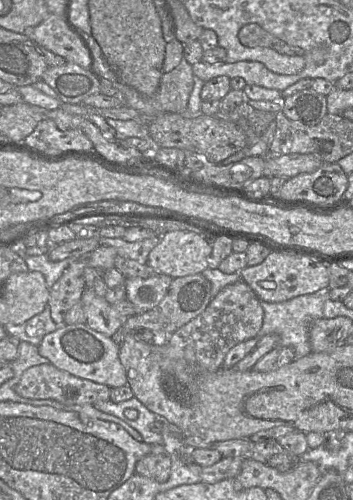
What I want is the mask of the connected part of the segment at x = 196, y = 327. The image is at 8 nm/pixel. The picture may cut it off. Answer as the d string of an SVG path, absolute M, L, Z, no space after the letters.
M240 280L224 287L203 313L169 335L164 345L147 343L126 334L119 345L119 360L128 386L147 409L177 426L185 436L197 401L199 374L221 369L231 348L258 335L263 317L259 298L246 282Z

